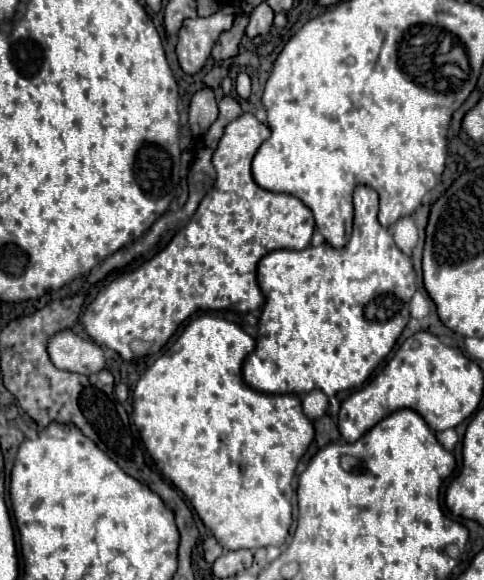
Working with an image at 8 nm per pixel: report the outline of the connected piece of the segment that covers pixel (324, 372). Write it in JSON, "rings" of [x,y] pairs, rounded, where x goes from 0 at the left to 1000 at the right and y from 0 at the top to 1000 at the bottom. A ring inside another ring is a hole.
{"rings":[[[736,321],[731,324],[731,390],[727,390],[727,407],[723,407],[723,414],[715,417],[711,428],[694,431],[694,428],[678,424],[678,421],[665,421],[657,428],[640,424],[640,428],[628,428],[628,431],[566,431],[566,434],[550,438],[533,452],[533,493],[537,493],[537,500],[545,507],[550,524],[545,524],[545,534],[541,534],[537,555],[533,555],[529,600],[508,617],[504,634],[500,634],[500,652],[517,669],[525,669],[533,676],[545,676],[545,679],[636,679],[640,672],[657,669],[669,679],[690,683],[694,676],[727,672],[727,669],[748,666],[764,652],[764,645],[789,628],[789,621],[806,610],[806,603],[814,600],[822,579],[831,576],[835,562],[847,552],[843,528],[847,528],[851,507],[860,503],[860,472],[855,472],[847,445],[814,421],[810,403],[798,393],[785,390],[777,372],[781,372],[781,334],[764,321]]]}

